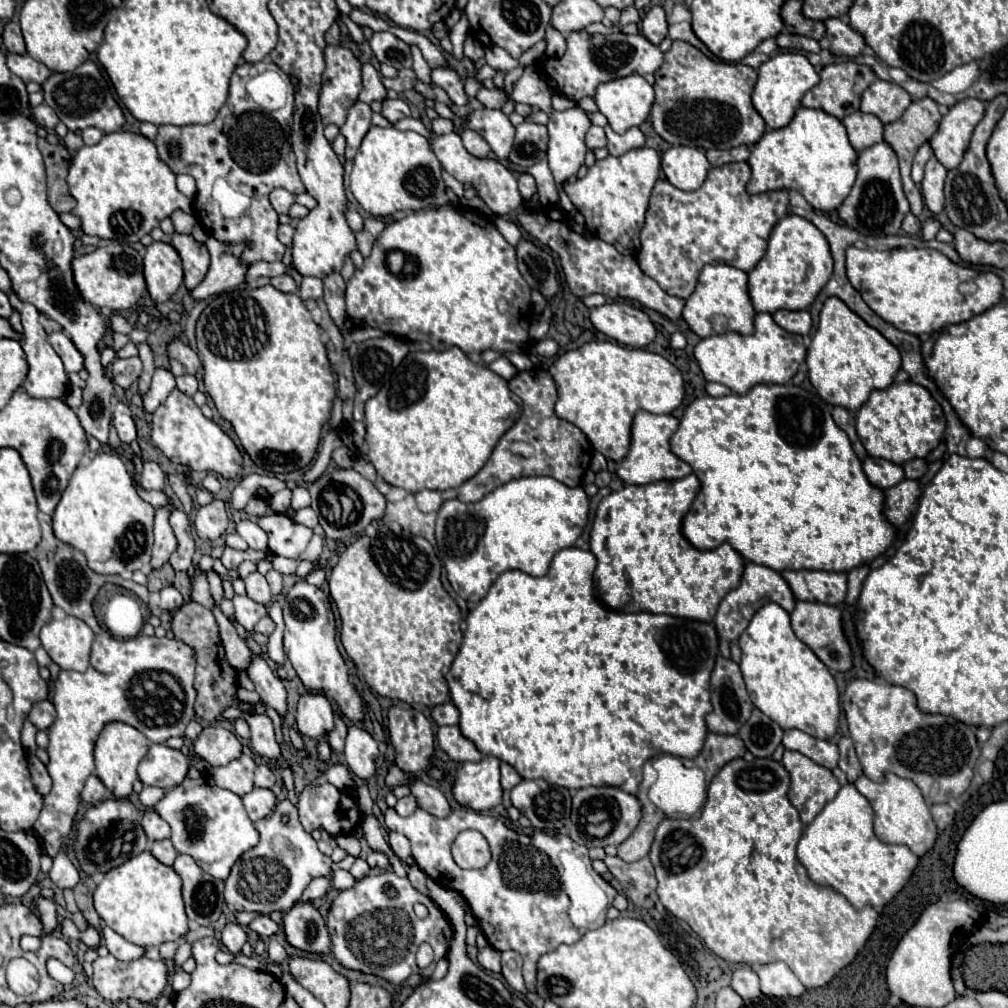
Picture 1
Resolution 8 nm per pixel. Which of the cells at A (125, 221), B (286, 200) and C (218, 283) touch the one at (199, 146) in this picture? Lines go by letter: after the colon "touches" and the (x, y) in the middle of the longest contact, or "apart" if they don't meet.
A: touches (162, 160)
B: touches (269, 199)
C: touches (223, 243)

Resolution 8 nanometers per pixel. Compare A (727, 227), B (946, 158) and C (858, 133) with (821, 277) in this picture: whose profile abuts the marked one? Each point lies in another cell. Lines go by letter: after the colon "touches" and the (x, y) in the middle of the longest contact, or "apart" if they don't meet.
A: touches (767, 242)
B: apart
C: apart

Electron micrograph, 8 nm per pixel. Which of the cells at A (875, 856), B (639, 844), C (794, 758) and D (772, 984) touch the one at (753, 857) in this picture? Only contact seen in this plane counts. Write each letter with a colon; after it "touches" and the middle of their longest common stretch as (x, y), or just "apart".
A: touches (824, 885)
B: touches (653, 836)
C: touches (788, 796)
D: touches (788, 967)

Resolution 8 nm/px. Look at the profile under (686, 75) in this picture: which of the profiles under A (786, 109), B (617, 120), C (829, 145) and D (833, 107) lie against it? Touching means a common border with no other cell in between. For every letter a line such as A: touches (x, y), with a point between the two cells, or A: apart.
A: touches (752, 102)
B: touches (652, 102)
C: touches (760, 138)
D: apart

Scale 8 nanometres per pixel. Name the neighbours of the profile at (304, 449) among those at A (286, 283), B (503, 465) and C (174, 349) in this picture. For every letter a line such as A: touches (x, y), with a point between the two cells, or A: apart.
A: touches (280, 290)
B: apart
C: touches (199, 359)

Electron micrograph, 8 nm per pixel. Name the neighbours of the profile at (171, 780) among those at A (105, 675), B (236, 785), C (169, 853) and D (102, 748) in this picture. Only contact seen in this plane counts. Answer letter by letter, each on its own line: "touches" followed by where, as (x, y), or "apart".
A: touches (157, 743)
B: apart
C: apart
D: touches (141, 759)

